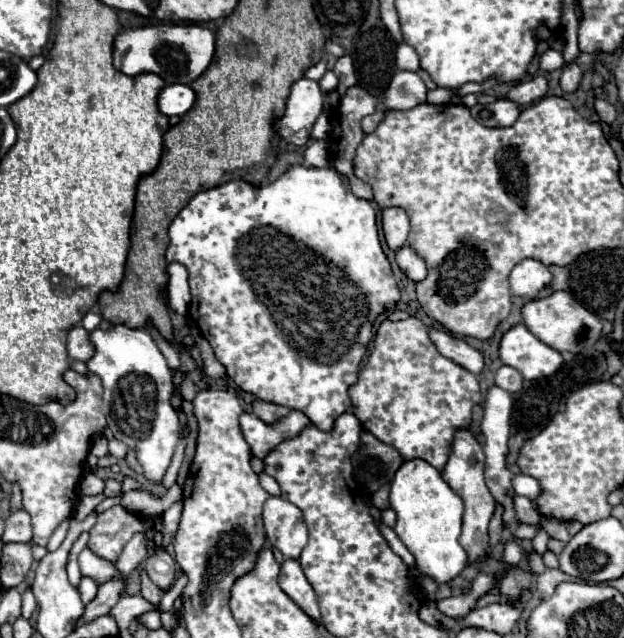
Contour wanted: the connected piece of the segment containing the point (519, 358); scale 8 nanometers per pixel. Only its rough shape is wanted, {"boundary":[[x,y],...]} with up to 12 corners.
{"boundary":[[522,323],[502,335],[500,359],[524,379],[554,375],[562,355]]}

